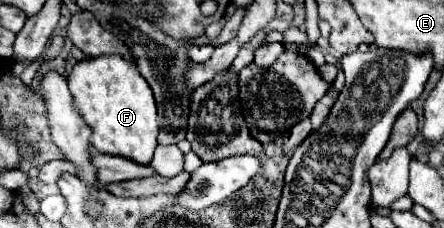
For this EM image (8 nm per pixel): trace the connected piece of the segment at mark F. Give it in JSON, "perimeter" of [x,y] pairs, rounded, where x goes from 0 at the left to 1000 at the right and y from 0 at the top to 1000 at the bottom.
{"perimeter":[[[227,241],[178,268],[155,329],[155,399],[164,452],[205,566],[200,627],[236,680],[268,680],[313,724],[336,724],[354,645],[354,478],[345,399],[318,338],[304,285],[273,241]]]}

